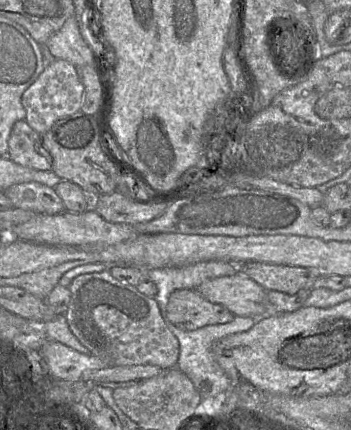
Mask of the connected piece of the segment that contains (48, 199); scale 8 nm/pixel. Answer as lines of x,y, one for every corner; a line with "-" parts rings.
38,182
14,184
4,191
15,208
39,214
55,215
65,210
64,203
55,189

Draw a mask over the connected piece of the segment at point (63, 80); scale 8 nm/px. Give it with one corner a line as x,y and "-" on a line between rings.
62,59
47,63
36,81
28,87
21,97
26,109
26,122
40,135
46,133
61,118
74,114
81,109
84,86
79,80
75,65

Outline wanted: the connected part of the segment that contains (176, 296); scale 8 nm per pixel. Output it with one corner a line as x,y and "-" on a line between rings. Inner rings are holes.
178,289
169,297
166,317
177,328
193,331
207,325
229,323
235,315
223,305
208,301
196,290

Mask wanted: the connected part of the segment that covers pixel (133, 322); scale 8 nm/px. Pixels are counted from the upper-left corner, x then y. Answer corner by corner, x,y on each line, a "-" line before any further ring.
109,270
76,276
71,281
69,290
70,303
65,312
68,326
80,343
107,366
155,365
162,369
176,367
179,341
167,327
154,297
139,292
136,286
122,283

